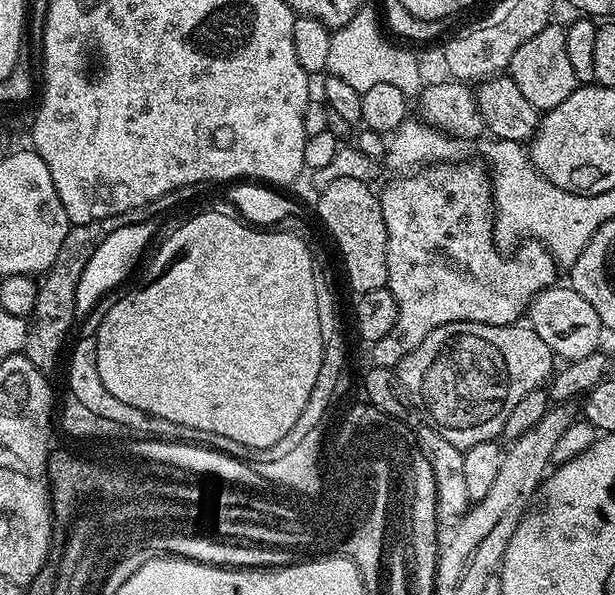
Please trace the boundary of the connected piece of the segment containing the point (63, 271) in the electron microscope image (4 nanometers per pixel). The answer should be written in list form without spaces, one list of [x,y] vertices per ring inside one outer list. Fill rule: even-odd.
[[[185,187],[176,189],[173,193],[162,195],[158,200],[152,201],[149,205],[134,207],[122,215],[114,215],[106,219],[98,219],[94,223],[82,223],[72,225],[68,230],[66,239],[62,239],[62,248],[58,251],[58,259],[43,274],[39,282],[40,290],[38,299],[34,303],[34,311],[28,321],[28,334],[24,344],[24,356],[38,367],[38,371],[45,375],[51,374],[51,369],[55,367],[56,360],[60,357],[60,348],[64,345],[64,340],[68,337],[68,332],[72,329],[72,320],[78,317],[74,295],[78,295],[78,279],[82,279],[82,270],[86,263],[94,256],[94,251],[98,251],[98,246],[106,240],[118,227],[126,227],[130,223],[139,221],[152,221],[159,213],[164,213],[167,209],[172,209],[175,205],[180,205],[183,201],[188,201],[192,197],[193,190]]]

